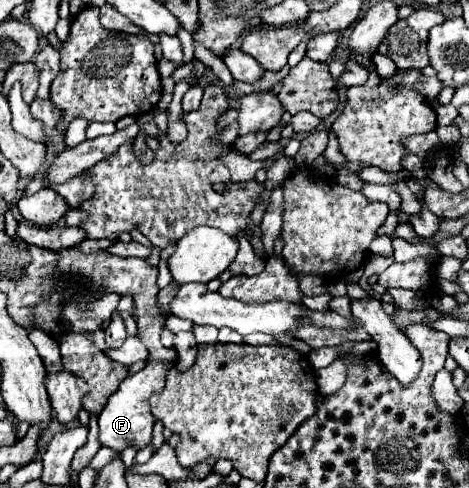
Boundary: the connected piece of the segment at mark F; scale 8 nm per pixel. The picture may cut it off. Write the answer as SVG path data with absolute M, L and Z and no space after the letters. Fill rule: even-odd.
M149 362L141 372L127 376L117 392L107 400L105 408L99 414L99 442L101 446L107 446L111 450L125 450L127 446L137 446L143 448L151 442L151 430L155 424L155 418L151 414L151 404L149 398L153 394L161 394L165 386L165 374L171 370L175 362Z

